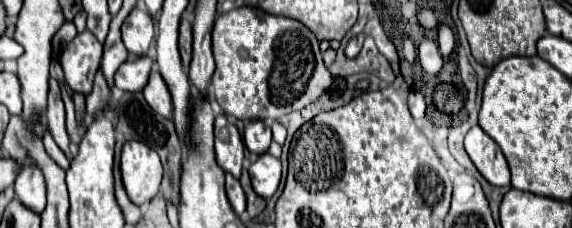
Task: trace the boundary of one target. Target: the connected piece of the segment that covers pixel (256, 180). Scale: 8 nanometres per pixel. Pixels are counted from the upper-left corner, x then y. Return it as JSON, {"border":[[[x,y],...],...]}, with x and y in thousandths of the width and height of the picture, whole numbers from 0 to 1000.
{"border":[[[472,671],[455,680],[441,724],[437,724],[437,785],[444,838],[469,873],[483,846],[486,803],[491,789],[493,719],[490,697],[476,689]]]}

